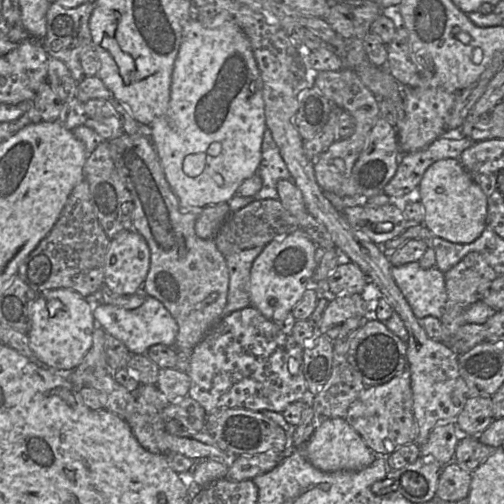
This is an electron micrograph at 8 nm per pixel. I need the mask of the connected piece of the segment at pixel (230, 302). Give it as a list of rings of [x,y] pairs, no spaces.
[[[262,246],[253,247],[225,256],[229,271],[229,287],[224,315],[229,315],[251,305],[250,272],[254,260],[263,248]]]

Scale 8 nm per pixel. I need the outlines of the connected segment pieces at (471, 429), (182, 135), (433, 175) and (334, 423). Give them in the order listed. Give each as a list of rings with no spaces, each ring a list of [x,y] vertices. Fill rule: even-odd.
[[[470,396],[456,417],[460,434],[478,436],[494,420],[490,396]]]
[[[195,17],[183,28],[182,41],[172,72],[167,112],[150,125],[150,140],[166,179],[184,211],[228,202],[244,180],[258,172],[266,127],[262,79],[250,41],[236,24],[207,28]]]
[[[446,158],[434,162],[424,173],[417,188],[424,209],[423,223],[433,236],[468,244],[482,235],[487,226],[487,197],[459,159]]]
[[[320,418],[309,440],[302,446],[312,465],[325,472],[361,470],[373,463],[375,454],[345,418]]]

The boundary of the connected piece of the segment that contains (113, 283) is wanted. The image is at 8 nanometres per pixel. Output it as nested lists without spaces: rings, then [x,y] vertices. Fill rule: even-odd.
[[[134,229],[123,230],[110,240],[104,264],[104,285],[117,295],[131,295],[141,288],[150,265],[150,249],[145,238]]]

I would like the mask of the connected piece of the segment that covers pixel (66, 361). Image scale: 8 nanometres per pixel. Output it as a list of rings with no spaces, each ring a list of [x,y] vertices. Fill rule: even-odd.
[[[69,288],[50,289],[40,293],[31,308],[32,324],[27,333],[29,346],[37,361],[56,372],[67,373],[74,370],[92,345],[93,331],[98,325],[93,317],[93,308],[85,297]]]

